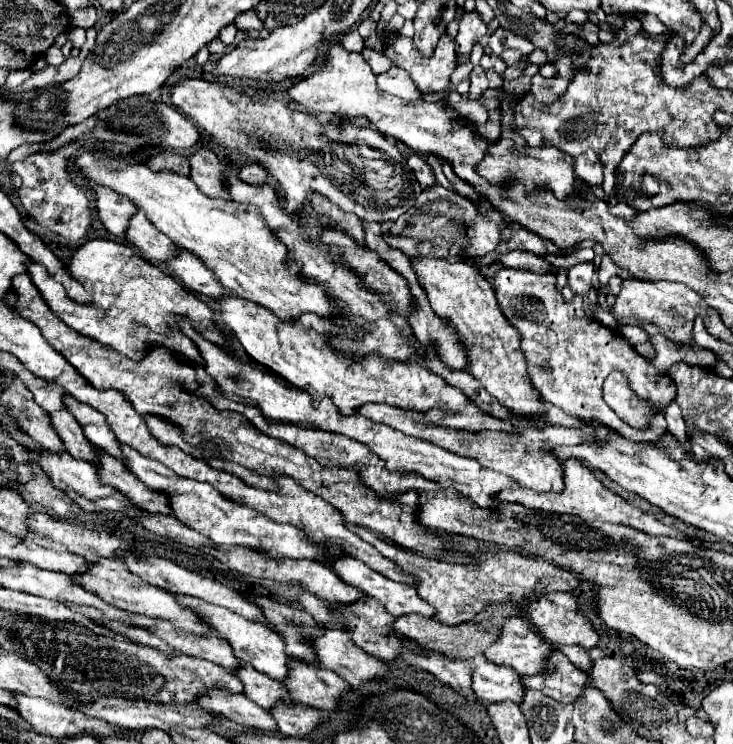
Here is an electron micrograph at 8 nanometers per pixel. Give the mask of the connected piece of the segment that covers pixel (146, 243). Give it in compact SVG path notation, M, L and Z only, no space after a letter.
M136 212L130 222L128 222L128 230L124 234L124 240L146 260L152 262L166 262L168 254L172 254L172 250L176 246L172 246L172 242L168 242L168 238L164 238L164 234L160 234L160 230L156 230L148 218L144 218L144 214Z

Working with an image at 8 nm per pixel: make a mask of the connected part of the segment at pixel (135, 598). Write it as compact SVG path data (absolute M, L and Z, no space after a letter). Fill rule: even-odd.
M102 558L98 562L88 562L88 570L70 574L70 580L80 584L86 592L92 592L98 598L102 598L104 602L108 602L116 608L122 608L126 612L144 614L150 618L164 618L164 620L170 620L176 628L182 628L182 630L188 630L194 634L210 632L210 628L204 622L200 622L200 618L196 618L196 614L192 614L192 610L182 608L172 598L170 592L166 592L158 586L152 586L152 584L146 584L140 578L134 578L134 574L128 574L128 570L124 570L124 566L120 566L120 562L116 562L116 558Z

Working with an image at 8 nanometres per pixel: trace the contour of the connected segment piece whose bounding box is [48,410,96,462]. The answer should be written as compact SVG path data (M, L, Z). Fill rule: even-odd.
M58 410L48 416L50 416L50 422L52 422L56 434L64 442L66 452L70 452L74 458L80 458L86 462L96 462L96 458L92 458L92 442L88 442L80 424L68 410Z

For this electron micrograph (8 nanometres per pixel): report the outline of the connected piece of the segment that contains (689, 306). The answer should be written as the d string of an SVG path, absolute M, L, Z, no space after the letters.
M622 278L620 292L614 300L614 304L608 308L610 314L618 320L646 320L656 324L666 338L670 338L676 344L688 344L692 342L690 332L692 332L692 320L700 314L706 314L706 304L704 300L690 290L684 284L676 282L640 282L634 278Z

